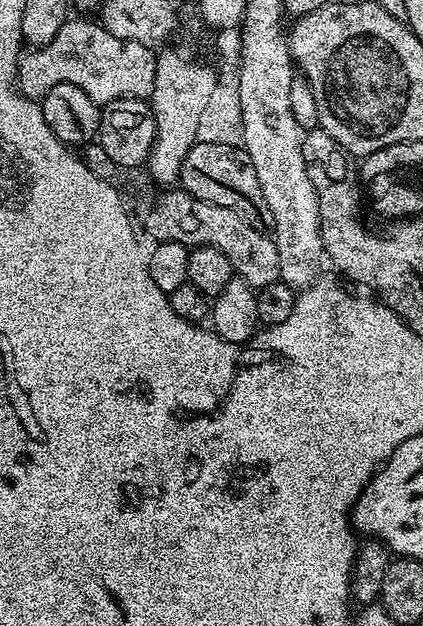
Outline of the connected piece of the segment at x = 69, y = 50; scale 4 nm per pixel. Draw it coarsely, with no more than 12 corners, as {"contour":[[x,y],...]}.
{"contour":[[65,21],[19,58],[18,88],[74,83],[101,107],[151,98],[157,54]]}

